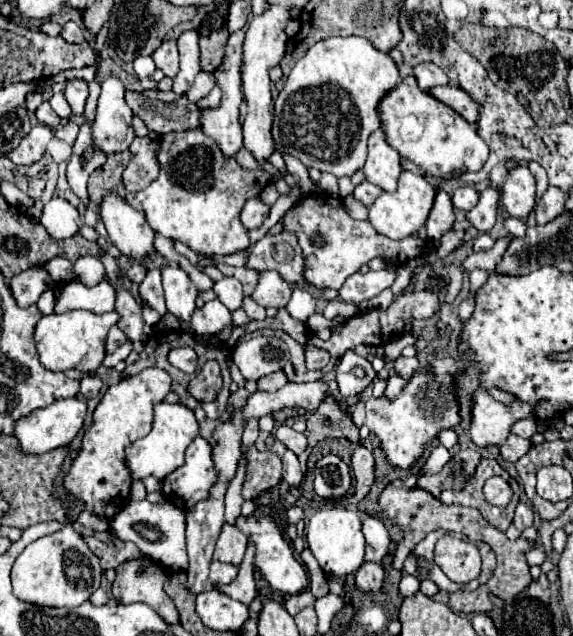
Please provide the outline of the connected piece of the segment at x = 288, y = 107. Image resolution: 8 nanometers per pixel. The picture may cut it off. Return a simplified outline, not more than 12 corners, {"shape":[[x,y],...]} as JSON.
{"shape":[[364,37],[308,49],[274,101],[280,153],[364,167],[400,81]]}

